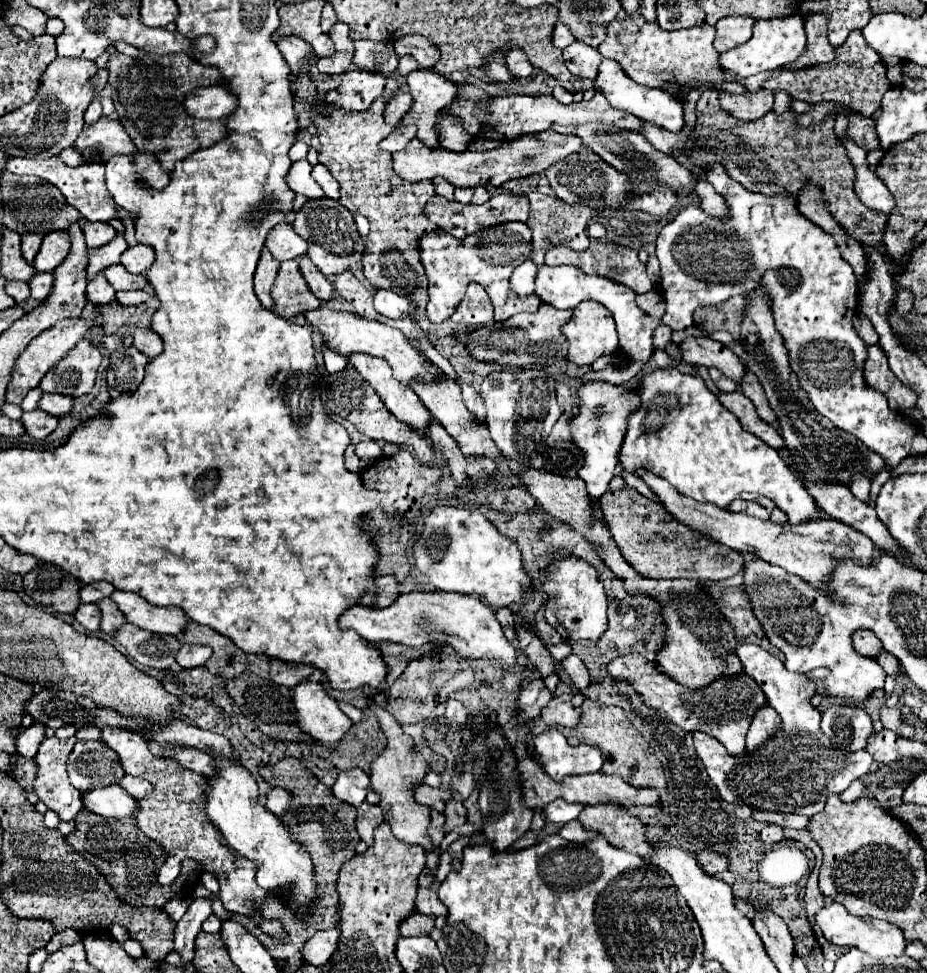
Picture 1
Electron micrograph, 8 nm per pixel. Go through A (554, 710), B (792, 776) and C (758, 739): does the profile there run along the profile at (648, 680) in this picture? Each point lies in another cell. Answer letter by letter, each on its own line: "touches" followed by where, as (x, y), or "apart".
A: apart
B: touches (720, 743)
C: touches (750, 725)

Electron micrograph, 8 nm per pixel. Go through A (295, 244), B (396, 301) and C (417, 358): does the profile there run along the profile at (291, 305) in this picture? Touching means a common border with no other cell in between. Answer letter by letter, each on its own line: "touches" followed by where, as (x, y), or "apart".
A: touches (288, 259)
B: apart
C: touches (311, 309)

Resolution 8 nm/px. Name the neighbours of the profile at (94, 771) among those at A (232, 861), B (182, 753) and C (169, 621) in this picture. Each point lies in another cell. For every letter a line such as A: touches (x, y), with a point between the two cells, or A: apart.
A: touches (116, 753)
B: apart
C: apart

